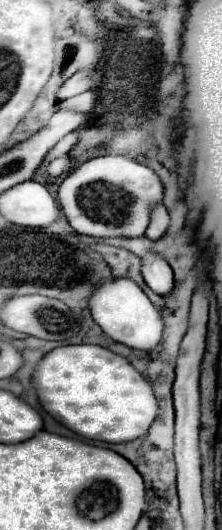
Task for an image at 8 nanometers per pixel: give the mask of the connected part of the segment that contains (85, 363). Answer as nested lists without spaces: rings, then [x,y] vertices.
[[[62,345],[46,353],[32,373],[42,409],[84,439],[126,443],[150,429],[158,401],[148,381],[120,355],[100,345]]]

